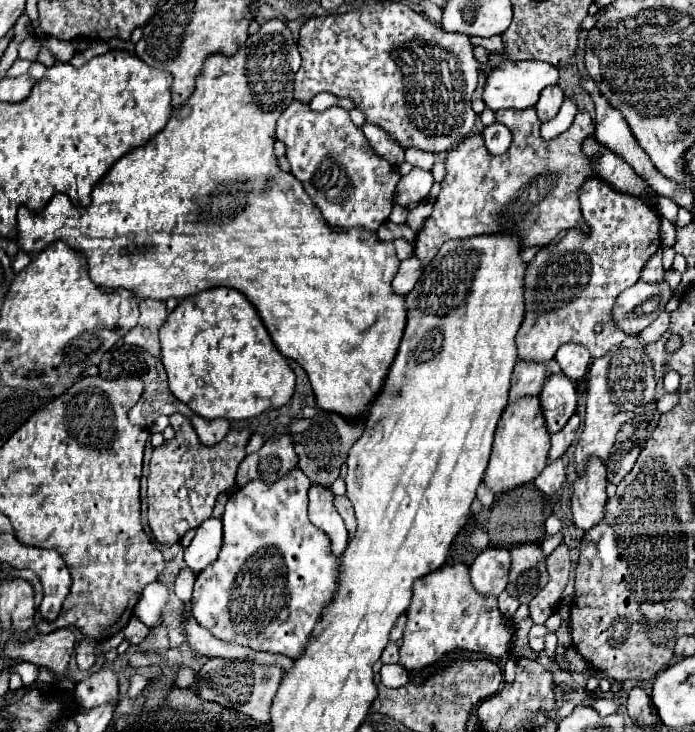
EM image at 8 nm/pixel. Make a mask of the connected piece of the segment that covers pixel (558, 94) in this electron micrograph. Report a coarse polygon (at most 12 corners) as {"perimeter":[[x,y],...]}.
{"perimeter":[[558,86],[544,88],[536,104],[540,122],[558,114],[564,94]]}

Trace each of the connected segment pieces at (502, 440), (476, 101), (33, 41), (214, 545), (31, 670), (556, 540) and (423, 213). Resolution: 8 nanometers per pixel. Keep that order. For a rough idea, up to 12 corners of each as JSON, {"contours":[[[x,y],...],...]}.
{"contours":[[[538,398],[508,404],[484,474],[502,494],[548,464]],[[480,70],[478,88],[472,94],[472,108],[476,114],[486,108],[482,100],[486,72]],[[28,36],[18,48],[18,58],[36,62],[40,42]],[[204,520],[184,550],[196,574],[218,556],[222,522]],[[29,662],[8,666],[19,674],[24,685],[36,680],[36,666]],[[563,534],[546,536],[538,546],[548,556],[563,541]],[[430,200],[408,212],[406,224],[414,232],[432,212]]]}

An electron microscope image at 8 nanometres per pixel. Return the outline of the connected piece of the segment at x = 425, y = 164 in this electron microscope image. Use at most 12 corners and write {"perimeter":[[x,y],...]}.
{"perimeter":[[408,148],[404,162],[430,170],[434,154]]}

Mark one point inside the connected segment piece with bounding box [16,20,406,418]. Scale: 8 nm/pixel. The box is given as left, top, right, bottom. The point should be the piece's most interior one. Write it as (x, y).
(203, 204)

